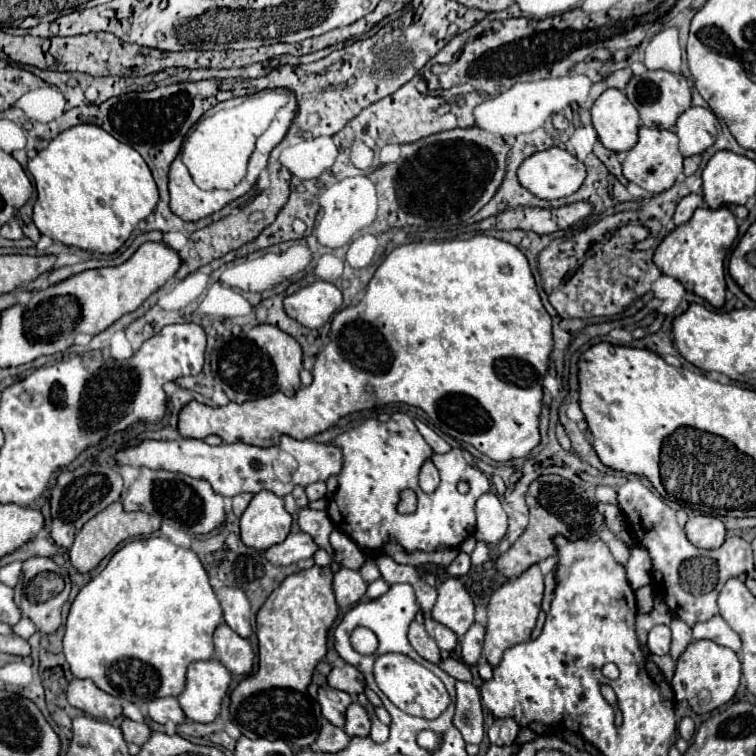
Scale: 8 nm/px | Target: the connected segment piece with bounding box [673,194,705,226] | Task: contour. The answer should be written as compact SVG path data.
M689 194L687 198L683 198L683 200L677 204L673 222L675 222L677 226L679 226L679 224L685 224L685 222L693 216L693 212L695 212L697 208L701 208L701 206L705 206L705 204L703 204L703 196L701 196L701 194Z

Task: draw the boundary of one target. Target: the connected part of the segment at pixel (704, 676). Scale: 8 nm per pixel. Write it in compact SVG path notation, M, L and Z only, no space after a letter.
M697 640L691 642L687 650L679 656L671 686L677 700L687 700L693 712L705 714L727 704L735 696L739 688L739 678L741 678L741 662L731 648L719 646L711 640Z

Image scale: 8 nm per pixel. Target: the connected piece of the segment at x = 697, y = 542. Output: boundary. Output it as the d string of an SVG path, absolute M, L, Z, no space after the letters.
M693 516L693 518L689 518L689 522L685 524L685 532L687 532L687 540L693 546L705 548L705 550L719 548L725 540L725 534L727 534L723 522L715 516Z

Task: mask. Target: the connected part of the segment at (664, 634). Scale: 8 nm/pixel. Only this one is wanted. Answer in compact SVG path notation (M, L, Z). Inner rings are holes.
M653 626L653 630L649 632L649 640L647 640L649 652L651 654L669 654L669 646L671 646L671 630L669 626Z

